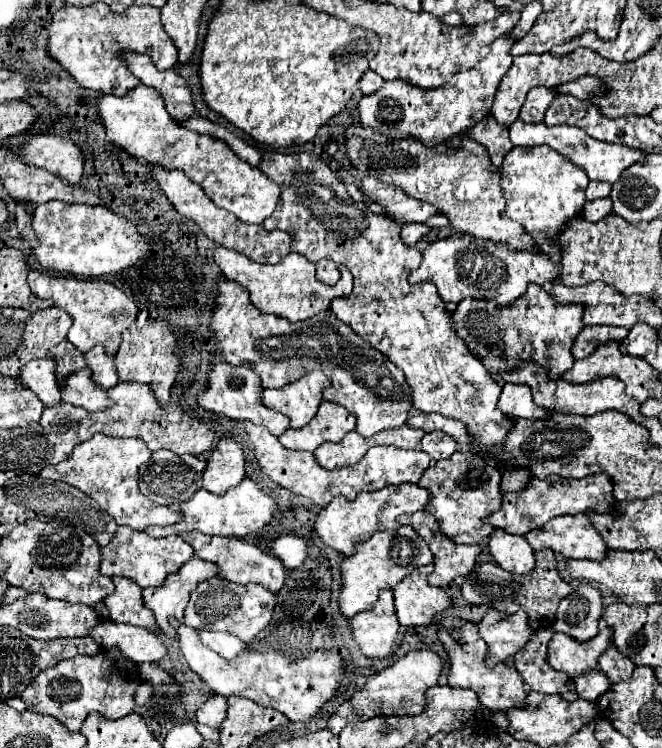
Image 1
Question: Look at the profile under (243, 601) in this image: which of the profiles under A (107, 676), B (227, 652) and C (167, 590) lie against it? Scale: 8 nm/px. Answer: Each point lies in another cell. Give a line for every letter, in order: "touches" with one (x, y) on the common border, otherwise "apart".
A: apart
B: touches (225, 631)
C: touches (190, 594)

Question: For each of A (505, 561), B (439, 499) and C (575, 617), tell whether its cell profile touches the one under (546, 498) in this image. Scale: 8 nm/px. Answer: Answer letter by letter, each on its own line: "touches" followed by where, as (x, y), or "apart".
A: touches (508, 531)
B: touches (492, 512)
C: apart

